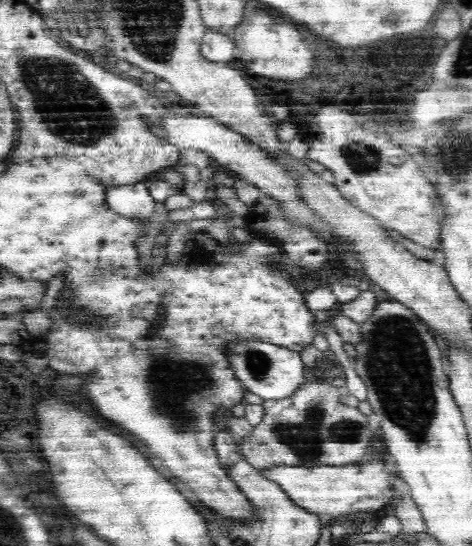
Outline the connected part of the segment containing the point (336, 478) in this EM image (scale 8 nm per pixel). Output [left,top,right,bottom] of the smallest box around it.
[263,454,398,517]

